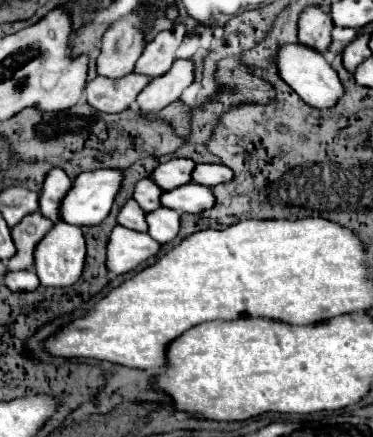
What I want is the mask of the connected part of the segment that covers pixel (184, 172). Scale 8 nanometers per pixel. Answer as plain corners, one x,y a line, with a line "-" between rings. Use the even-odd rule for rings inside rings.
170,159
154,169
150,175
164,191
172,191
192,181
192,171
196,163
192,159

